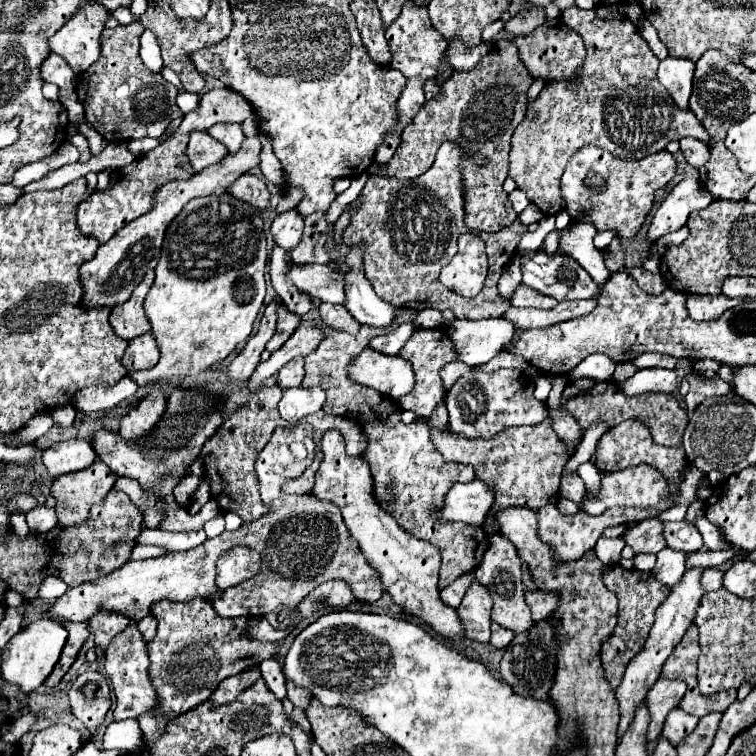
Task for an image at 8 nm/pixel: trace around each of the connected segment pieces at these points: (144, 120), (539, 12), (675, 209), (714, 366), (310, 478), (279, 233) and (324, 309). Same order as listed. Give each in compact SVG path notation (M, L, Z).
M140 22L106 30L106 34L102 34L102 54L98 62L76 80L76 94L84 106L86 122L90 122L90 126L108 142L126 142L144 136L158 138L170 120L184 116L176 104L178 88L160 74L148 70L142 64L138 50Z
M538 6L538 8L532 8L528 14L522 14L522 16L512 16L506 24L504 24L504 32L512 34L514 38L516 36L524 36L524 34L530 34L532 30L538 28L538 24L544 22L544 8Z
M682 180L672 188L672 192L664 198L660 208L656 210L648 232L646 242L654 244L656 238L676 232L680 226L686 224L690 212L706 208L712 202L712 194L700 180Z
M699 359L692 364L692 370L696 372L704 372L712 370L718 372L721 364L712 359Z
M306 470L302 476L286 482L282 486L282 492L290 492L290 494L310 494L310 490L314 486L314 472L316 470Z
M288 210L276 216L276 220L270 226L270 234L276 246L290 252L294 250L294 246L298 246L302 238L302 228L304 228L304 218L296 210Z
M320 304L320 318L332 330L342 330L348 334L360 330L360 324L354 322L354 318L350 318L348 310L342 304Z

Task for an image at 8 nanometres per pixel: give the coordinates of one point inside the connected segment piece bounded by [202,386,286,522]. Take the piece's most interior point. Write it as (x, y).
(229, 456)

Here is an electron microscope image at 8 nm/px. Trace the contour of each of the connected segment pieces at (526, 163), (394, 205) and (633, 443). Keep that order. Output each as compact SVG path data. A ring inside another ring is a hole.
M570 6L562 14L562 20L566 22L566 26L584 36L588 48L586 62L578 72L578 78L570 82L570 86L562 86L562 82L548 82L540 92L540 96L528 104L524 120L512 134L512 148L510 148L510 178L514 178L518 188L524 190L528 200L536 204L544 214L556 214L558 210L564 208L564 200L560 194L562 192L560 178L566 170L568 160L588 144L604 148L614 158L622 160L640 160L648 154L664 150L668 142L686 136L700 138L702 142L710 144L710 134L698 122L694 112L678 110L670 94L666 94L666 90L660 86L656 78L656 68L660 60L654 56L648 42L640 36L638 28L628 18L610 12L604 6L596 6L590 10Z
M440 158L436 162L442 164L442 174L438 180L434 180L432 186L426 184L428 172L420 176L420 186L418 180L370 176L362 190L364 194L362 208L358 208L358 214L354 214L350 226L346 228L344 244L350 246L350 242L362 242L362 240L366 242L366 254L364 254L366 278L370 280L374 292L392 306L400 308L404 306L414 310L450 308L456 314L456 318L468 318L468 320L498 318L510 308L510 302L498 296L496 284L502 274L502 268L516 254L518 240L526 232L526 226L518 220L514 222L514 226L508 226L498 234L480 234L482 240L486 242L490 270L486 284L478 294L478 300L464 298L454 290L446 288L444 284L440 284L438 274L442 266L446 266L446 262L452 260L456 250L456 238L462 232L468 232L468 228L464 226L462 218L462 176L460 172L456 172L454 160Z
M636 418L620 422L618 426L610 428L598 442L596 448L596 468L602 472L614 472L620 468L630 468L630 466L638 466L638 464L650 464L658 470L662 470L662 474L666 474L666 478L670 478L670 482L678 482L682 470L686 468L686 456L684 450L670 450L670 448L662 448L654 442L650 428L646 426L646 422L640 422Z

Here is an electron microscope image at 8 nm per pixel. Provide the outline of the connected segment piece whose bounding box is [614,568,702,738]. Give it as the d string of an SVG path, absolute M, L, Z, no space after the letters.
M702 568L686 570L686 574L682 576L682 580L672 588L672 592L670 592L670 596L666 598L666 602L656 610L656 622L654 622L654 626L652 626L652 630L650 630L650 636L648 636L648 640L646 640L646 646L642 648L642 654L638 654L638 658L632 658L632 660L630 660L630 664L628 664L628 668L626 668L626 672L624 672L624 678L622 678L620 686L614 690L616 700L618 700L618 704L620 704L618 738L628 730L630 722L634 720L636 708L644 702L646 692L648 692L650 686L658 680L666 658L672 654L672 650L674 650L676 644L682 640L684 632L688 630L688 626L690 626L692 620L694 620L698 602L700 602L700 598L702 598L702 586L700 586L700 578L698 578L700 572L702 572Z

